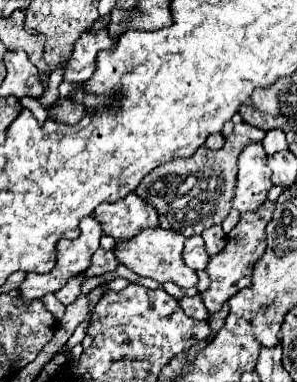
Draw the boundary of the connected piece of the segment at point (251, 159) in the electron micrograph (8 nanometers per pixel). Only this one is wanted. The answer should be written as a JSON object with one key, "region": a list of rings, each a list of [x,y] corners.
{"region":[[[251,143],[239,155],[239,175],[237,175],[237,191],[231,201],[233,209],[245,213],[255,211],[271,189],[271,171],[265,165],[267,153],[261,143]]]}

